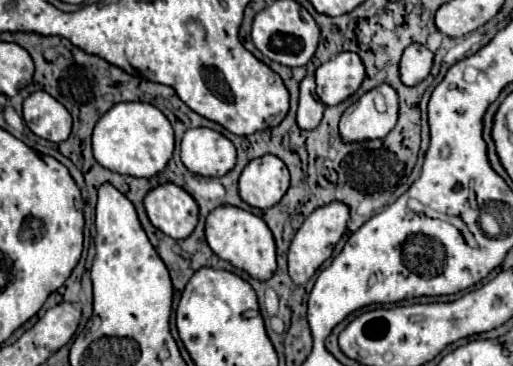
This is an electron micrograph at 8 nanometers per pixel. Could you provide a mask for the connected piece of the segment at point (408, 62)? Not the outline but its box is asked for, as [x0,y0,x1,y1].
[400,43,434,85]

